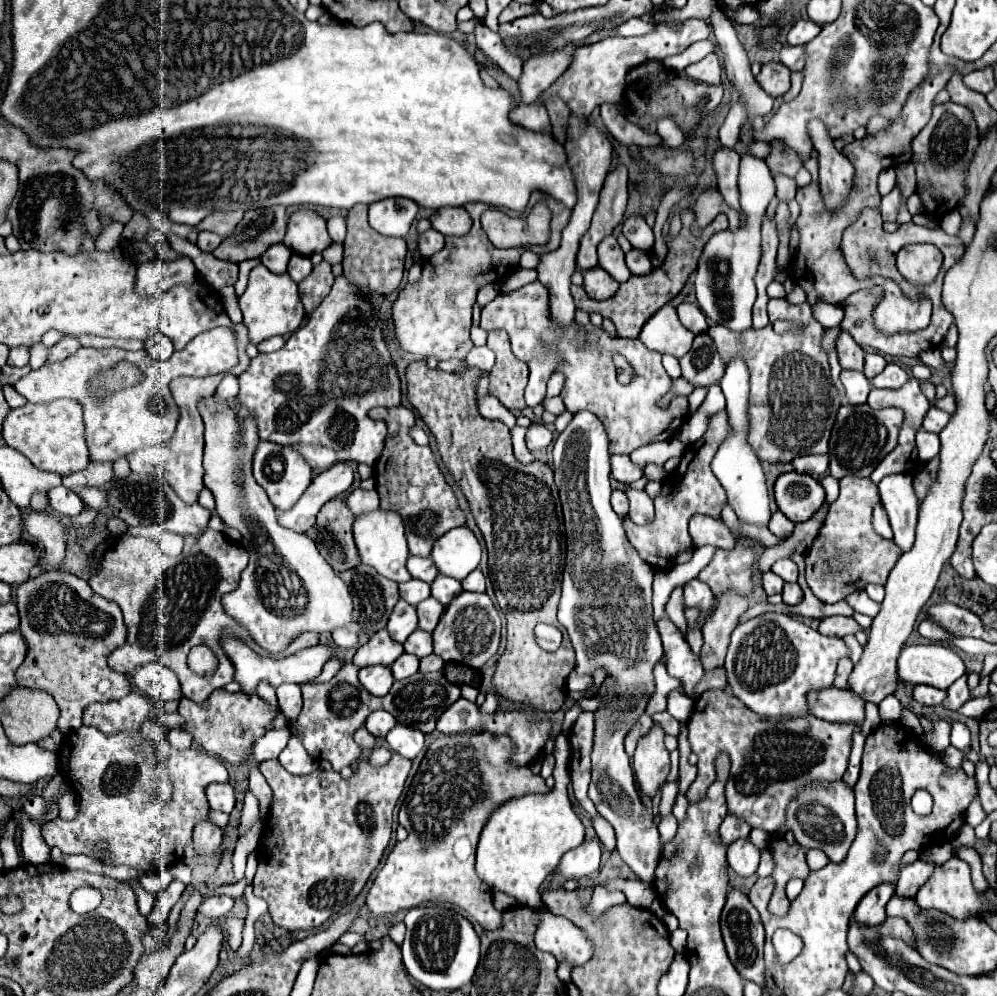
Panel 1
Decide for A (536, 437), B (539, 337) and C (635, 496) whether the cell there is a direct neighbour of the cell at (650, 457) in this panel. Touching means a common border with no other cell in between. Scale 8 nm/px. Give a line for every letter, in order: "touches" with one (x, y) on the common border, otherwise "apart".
A: apart
B: touches (651, 443)
C: apart

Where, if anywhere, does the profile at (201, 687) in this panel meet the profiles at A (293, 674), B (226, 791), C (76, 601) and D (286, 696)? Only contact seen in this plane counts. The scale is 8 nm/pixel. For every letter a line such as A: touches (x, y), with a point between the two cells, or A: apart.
A: touches (226, 652)
B: apart
C: touches (124, 625)
D: apart

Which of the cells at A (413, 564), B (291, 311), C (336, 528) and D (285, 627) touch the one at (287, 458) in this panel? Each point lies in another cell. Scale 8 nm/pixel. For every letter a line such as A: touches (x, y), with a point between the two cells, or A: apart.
A: apart
B: apart
C: apart
D: touches (258, 483)

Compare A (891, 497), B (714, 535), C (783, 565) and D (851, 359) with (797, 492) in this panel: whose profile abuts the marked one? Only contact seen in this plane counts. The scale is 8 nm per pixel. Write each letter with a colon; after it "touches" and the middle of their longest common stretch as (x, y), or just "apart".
A: apart
B: apart
C: apart
D: apart

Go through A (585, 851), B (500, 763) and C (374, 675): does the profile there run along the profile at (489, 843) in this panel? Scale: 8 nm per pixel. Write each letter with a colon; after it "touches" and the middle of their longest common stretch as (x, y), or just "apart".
A: touches (564, 854)
B: touches (484, 826)
C: apart

